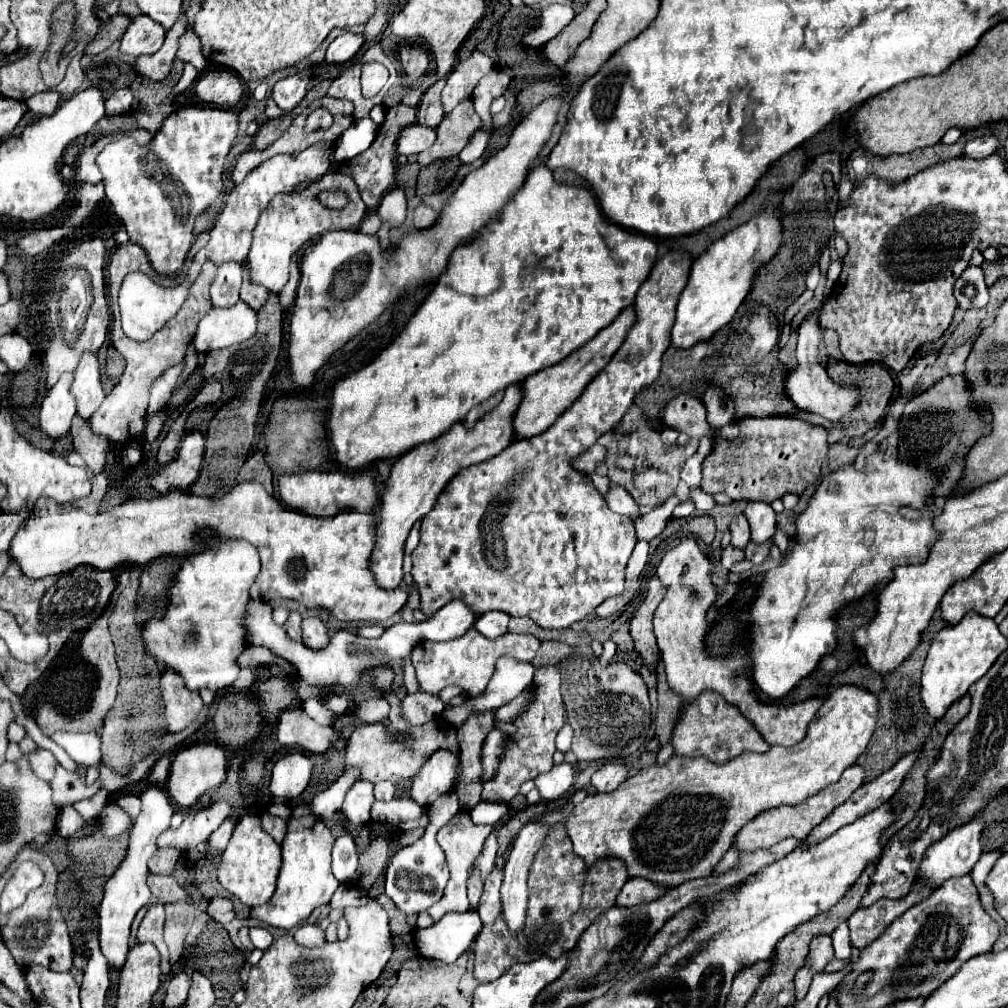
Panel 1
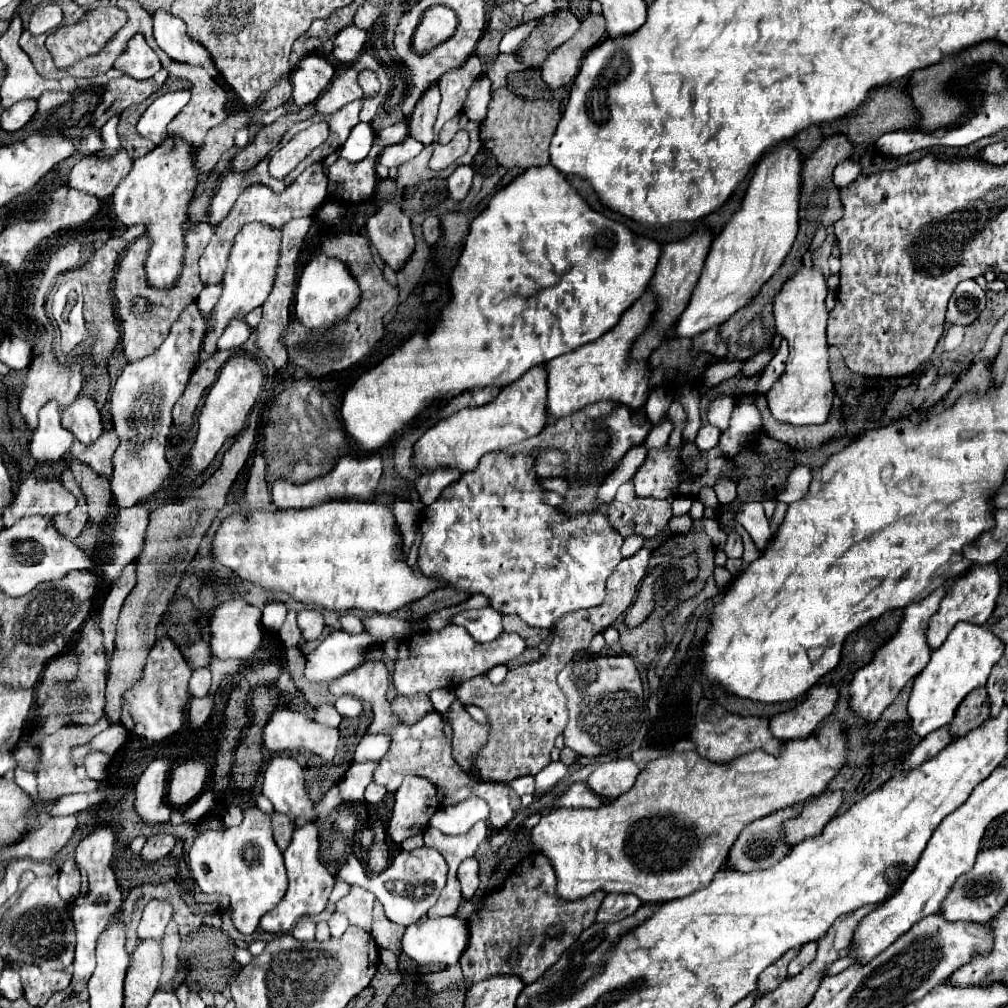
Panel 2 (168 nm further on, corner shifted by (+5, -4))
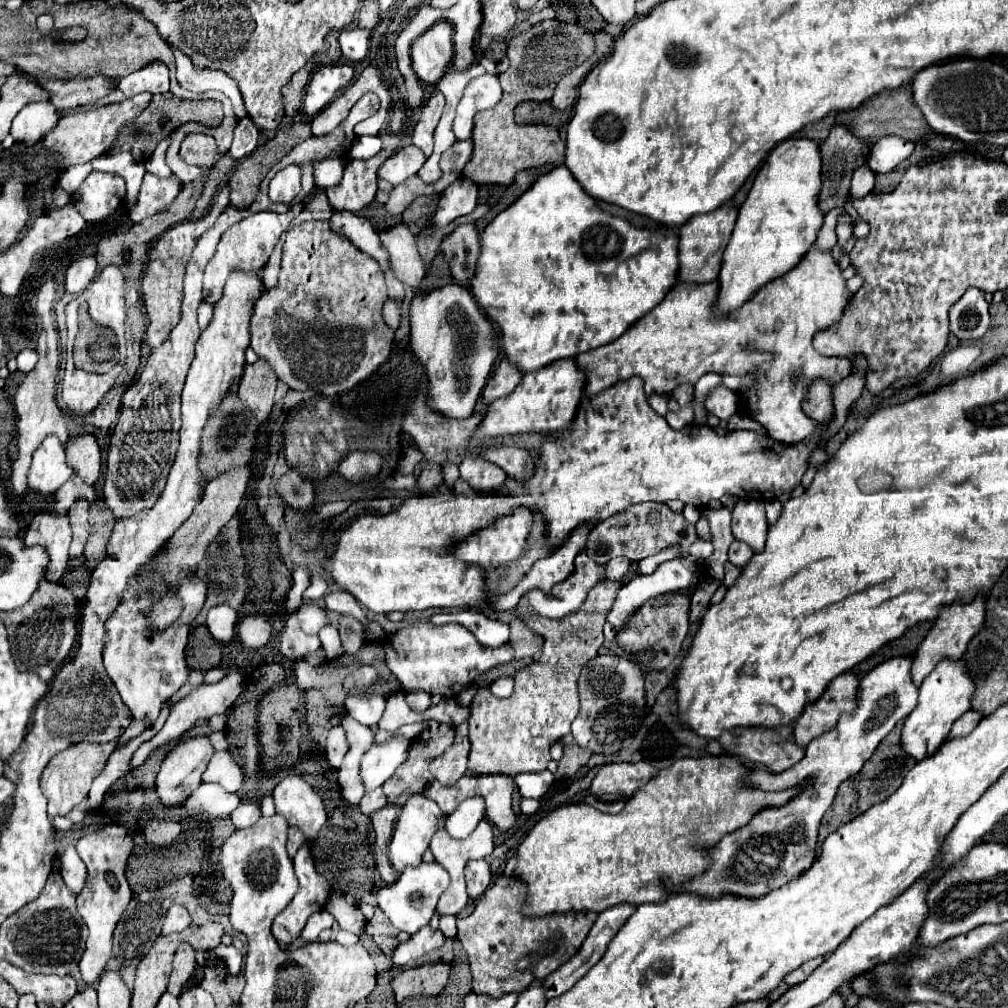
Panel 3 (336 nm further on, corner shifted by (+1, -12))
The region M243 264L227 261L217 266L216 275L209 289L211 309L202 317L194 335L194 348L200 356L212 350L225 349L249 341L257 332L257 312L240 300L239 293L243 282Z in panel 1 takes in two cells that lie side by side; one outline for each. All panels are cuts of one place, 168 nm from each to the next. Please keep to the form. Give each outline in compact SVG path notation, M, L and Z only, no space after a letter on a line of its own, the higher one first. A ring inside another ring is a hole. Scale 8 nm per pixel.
M227 261L227 263L217 266L216 275L209 289L213 307L231 307L240 300L243 266L235 261Z
M238 300L225 308L211 307L198 323L194 348L200 356L249 341L257 332L257 312Z

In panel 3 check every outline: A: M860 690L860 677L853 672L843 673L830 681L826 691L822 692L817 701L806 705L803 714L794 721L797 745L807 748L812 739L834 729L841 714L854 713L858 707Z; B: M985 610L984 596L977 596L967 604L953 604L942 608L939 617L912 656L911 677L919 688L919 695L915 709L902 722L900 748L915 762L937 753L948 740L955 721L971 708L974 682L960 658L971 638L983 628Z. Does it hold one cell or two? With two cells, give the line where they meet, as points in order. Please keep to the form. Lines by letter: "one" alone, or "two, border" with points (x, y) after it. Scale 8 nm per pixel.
A: one
B: two, border (959, 660), (943, 659), (924, 678), (920, 687)

